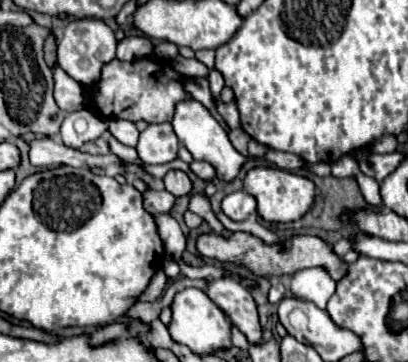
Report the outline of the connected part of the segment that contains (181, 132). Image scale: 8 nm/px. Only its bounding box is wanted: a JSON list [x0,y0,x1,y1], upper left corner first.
[171,98,247,182]

